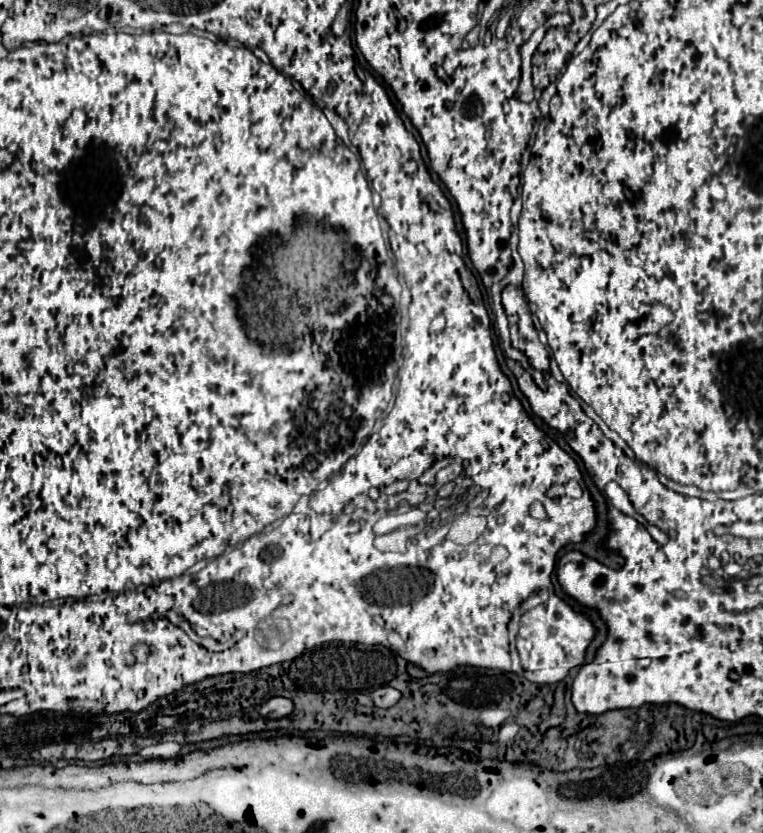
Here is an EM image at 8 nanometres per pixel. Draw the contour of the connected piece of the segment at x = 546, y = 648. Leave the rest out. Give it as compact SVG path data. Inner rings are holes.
M549 596L543 606L527 612L527 616L523 616L521 620L516 647L523 664L523 675L537 684L555 684L562 681L571 668L583 664L585 650L595 636L597 628L587 614L575 612L567 602L561 602L561 598L557 596Z

